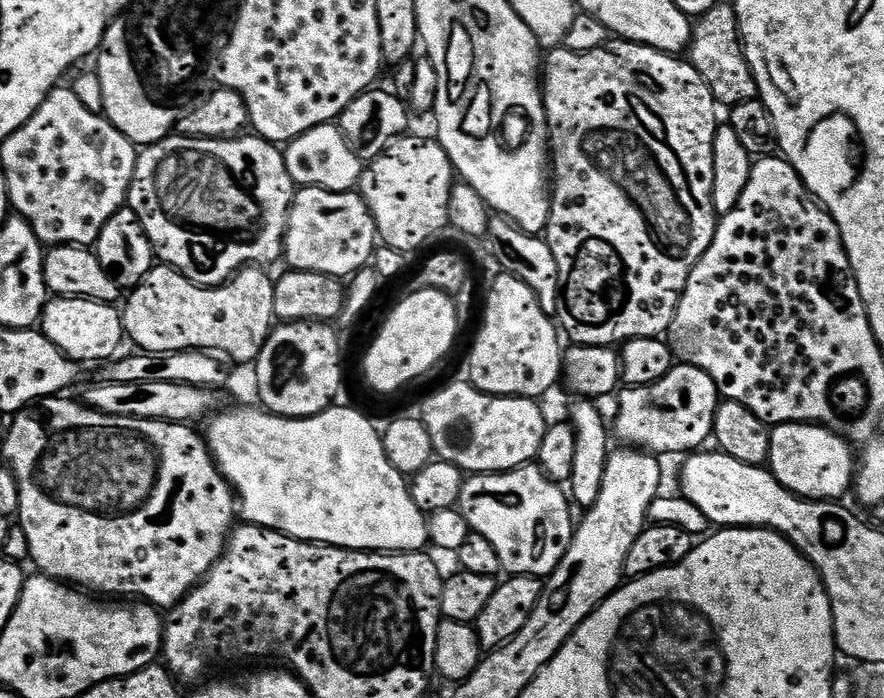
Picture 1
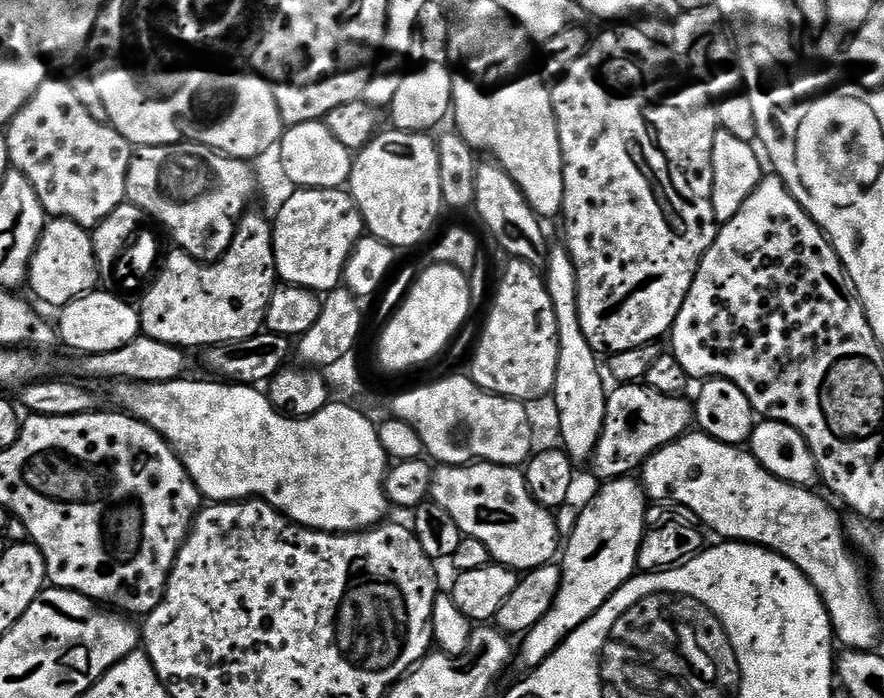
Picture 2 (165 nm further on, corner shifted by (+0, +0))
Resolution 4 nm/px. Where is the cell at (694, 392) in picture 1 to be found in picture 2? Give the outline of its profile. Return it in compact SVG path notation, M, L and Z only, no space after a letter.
M643 383L622 384L613 387L608 393L606 406L606 422L596 447L596 454L590 461L590 472L601 482L619 480L641 467L649 456L654 455L660 448L672 444L679 436L685 435L694 424L694 404L684 396L667 396L658 390L649 388Z

